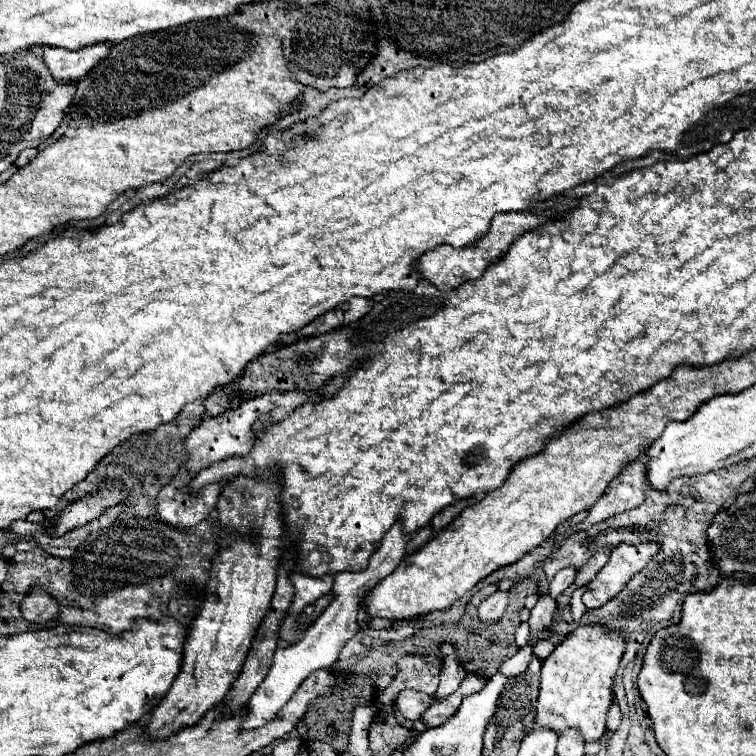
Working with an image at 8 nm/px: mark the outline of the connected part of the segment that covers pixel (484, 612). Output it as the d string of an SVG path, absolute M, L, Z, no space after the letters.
M498 590L486 600L482 600L482 604L478 606L478 616L480 620L486 620L488 624L496 624L502 618L504 610L506 610L506 592Z

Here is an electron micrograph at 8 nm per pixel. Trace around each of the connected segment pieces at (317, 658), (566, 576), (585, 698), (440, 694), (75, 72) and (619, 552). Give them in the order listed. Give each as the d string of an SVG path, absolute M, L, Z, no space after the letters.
M394 524L394 528L384 536L384 542L380 544L380 548L374 552L374 556L370 558L370 564L366 570L362 572L340 572L336 574L334 580L334 588L332 588L332 602L330 606L316 618L316 622L308 628L306 636L292 646L284 646L284 648L276 648L274 654L274 662L270 666L268 676L264 678L264 682L256 688L256 692L250 696L248 702L248 718L242 722L244 728L258 728L264 722L272 720L276 716L276 712L292 698L292 694L298 690L298 686L308 678L308 674L312 674L314 670L320 668L330 668L344 642L350 640L358 630L358 610L360 610L360 602L366 596L366 592L376 586L382 578L386 578L392 570L396 570L396 566L402 562L404 552L406 552L406 536L402 534L400 524Z
M564 568L564 570L560 570L560 572L552 578L552 582L550 582L550 596L556 600L556 598L572 584L574 576L576 576L576 570L574 570L574 568Z
M600 624L582 626L568 634L566 640L542 662L538 708L534 722L526 732L544 728L560 734L568 728L576 728L584 742L602 740L606 730L606 712L612 704L612 678L618 670L622 652L624 638L614 632L606 632Z
M450 646L450 648L444 648L444 650L448 652L448 658L446 658L444 668L442 668L442 674L440 674L440 686L438 686L436 694L434 694L434 696L436 696L434 702L440 702L442 698L446 698L446 696L450 696L452 692L456 692L458 686L460 686L460 682L462 682L462 678L466 676L466 672L462 670L462 666L460 666L458 660L456 660L454 648Z
M94 44L80 50L64 50L64 48L42 48L44 62L58 82L78 82L82 80L92 66L96 66L106 54L110 44Z
M618 544L612 548L608 564L586 586L582 596L586 608L600 608L612 596L616 596L626 582L646 566L646 562L656 554L656 548L656 544Z

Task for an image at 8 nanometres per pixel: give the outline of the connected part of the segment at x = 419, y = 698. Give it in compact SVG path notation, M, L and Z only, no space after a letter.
M402 690L396 698L396 708L398 712L414 722L414 720L420 720L420 716L426 712L426 708L432 704L432 696L428 694L422 694L422 692L416 692L416 690Z

